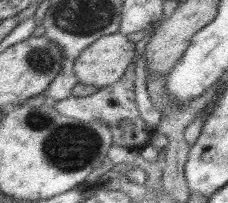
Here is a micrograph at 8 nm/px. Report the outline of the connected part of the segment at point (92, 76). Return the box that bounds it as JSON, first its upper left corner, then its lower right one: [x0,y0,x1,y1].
[72,31,135,89]

